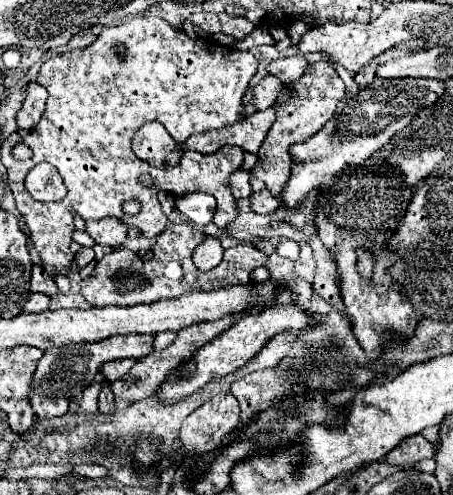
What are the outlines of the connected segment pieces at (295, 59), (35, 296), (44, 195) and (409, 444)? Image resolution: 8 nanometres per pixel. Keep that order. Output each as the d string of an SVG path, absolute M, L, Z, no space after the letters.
M299 53L299 55L293 55L293 57L281 57L281 59L271 61L267 65L267 73L279 77L283 83L285 81L297 81L305 73L307 65L309 65L307 59Z
M31 293L29 301L25 303L25 311L27 311L27 313L45 311L45 309L49 309L49 303L51 303L51 297L49 297L49 295L43 295L43 293Z
M41 163L25 177L25 189L35 201L50 202L63 199L67 189L57 169L51 163Z
M415 435L415 437L407 437L407 441L403 441L399 445L399 449L393 449L385 461L391 465L417 465L421 459L433 457L435 453L435 445L431 445L425 437Z

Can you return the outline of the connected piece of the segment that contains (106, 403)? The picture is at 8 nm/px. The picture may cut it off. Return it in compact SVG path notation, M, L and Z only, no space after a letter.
M103 379L101 381L101 393L99 393L99 411L103 413L113 413L113 391L109 387L109 383Z

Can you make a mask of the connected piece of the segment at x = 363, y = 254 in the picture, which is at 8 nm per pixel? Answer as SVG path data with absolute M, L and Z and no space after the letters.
M357 247L357 273L363 279L371 279L373 267L375 267L375 255L363 247Z

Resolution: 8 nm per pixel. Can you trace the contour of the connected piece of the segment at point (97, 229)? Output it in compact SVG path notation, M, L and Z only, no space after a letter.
M107 217L101 221L89 219L85 231L93 237L97 245L109 245L109 247L119 247L127 237L127 227L113 217Z

